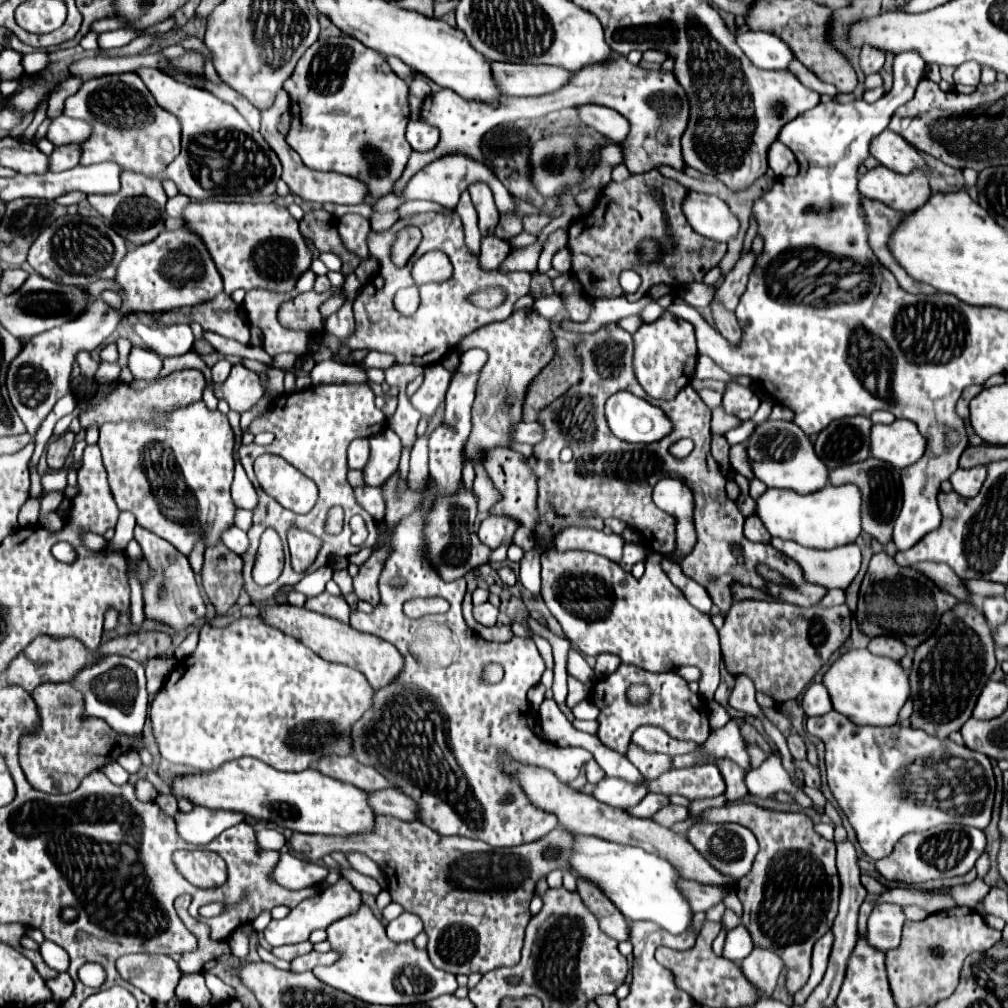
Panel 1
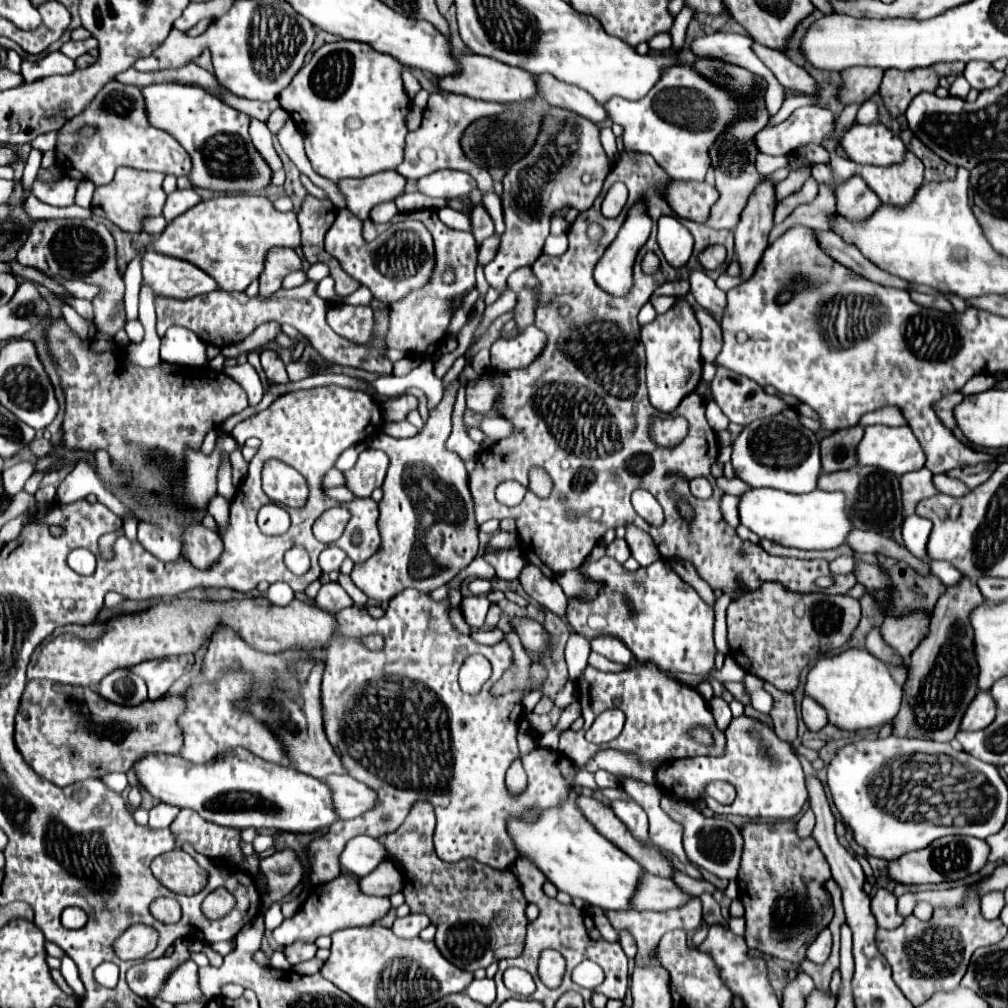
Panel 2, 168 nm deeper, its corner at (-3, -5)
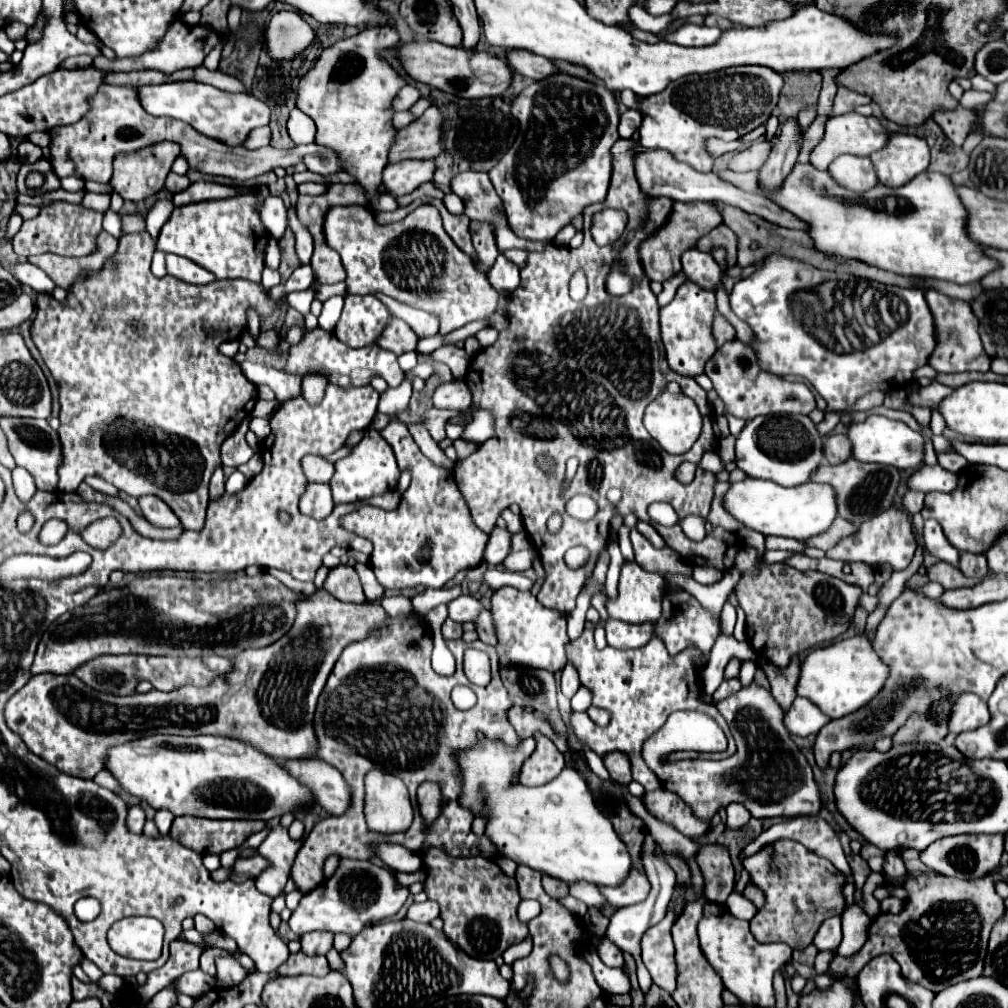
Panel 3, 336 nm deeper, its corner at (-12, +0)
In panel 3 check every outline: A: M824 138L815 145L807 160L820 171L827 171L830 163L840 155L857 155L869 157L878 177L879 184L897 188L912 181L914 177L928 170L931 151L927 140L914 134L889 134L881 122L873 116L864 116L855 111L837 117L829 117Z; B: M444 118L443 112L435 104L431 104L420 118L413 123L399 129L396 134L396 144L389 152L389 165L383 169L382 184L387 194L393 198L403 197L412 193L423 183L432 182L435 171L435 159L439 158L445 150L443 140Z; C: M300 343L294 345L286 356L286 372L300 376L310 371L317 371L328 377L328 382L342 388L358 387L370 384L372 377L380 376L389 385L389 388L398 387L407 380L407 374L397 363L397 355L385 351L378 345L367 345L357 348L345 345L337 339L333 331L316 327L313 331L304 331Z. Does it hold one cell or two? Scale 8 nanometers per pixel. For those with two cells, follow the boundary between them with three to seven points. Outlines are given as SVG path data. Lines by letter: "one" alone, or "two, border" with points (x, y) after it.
A: two, border (889, 134), (884, 145), (875, 150), (869, 158)
B: two, border (434, 160), (405, 159), (389, 163)
C: one

